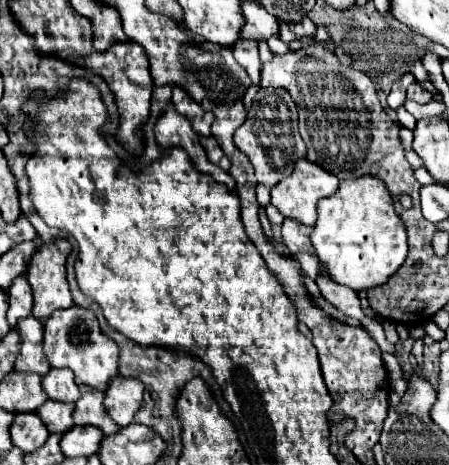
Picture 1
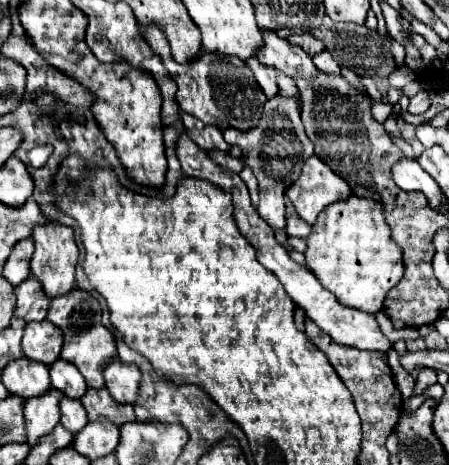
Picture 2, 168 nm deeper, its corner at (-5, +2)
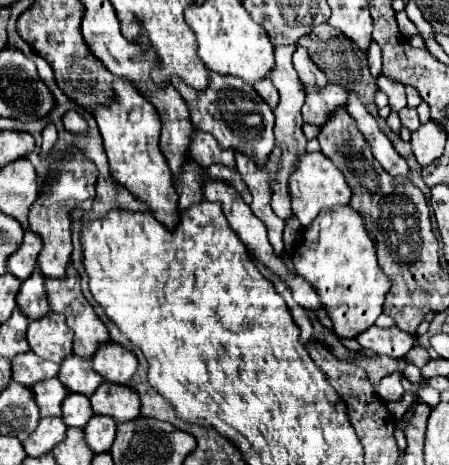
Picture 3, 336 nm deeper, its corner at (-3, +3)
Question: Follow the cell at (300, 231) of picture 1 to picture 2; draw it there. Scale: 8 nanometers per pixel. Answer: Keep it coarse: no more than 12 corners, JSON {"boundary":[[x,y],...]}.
{"boundary":[[286,204],[288,236],[306,238],[310,226],[298,218],[294,206]]}

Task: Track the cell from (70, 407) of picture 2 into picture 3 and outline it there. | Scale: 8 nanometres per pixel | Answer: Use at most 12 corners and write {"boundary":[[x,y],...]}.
{"boundary":[[70,393],[62,401],[62,421],[84,427],[92,417],[86,395]]}

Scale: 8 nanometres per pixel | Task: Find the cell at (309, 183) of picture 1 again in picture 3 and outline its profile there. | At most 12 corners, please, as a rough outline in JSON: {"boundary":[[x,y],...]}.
{"boundary":[[306,153],[288,179],[304,227],[322,209],[350,203],[342,173],[322,153]]}

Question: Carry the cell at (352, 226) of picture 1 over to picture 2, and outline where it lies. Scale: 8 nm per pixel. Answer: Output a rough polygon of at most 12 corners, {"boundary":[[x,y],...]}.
{"boundary":[[380,202],[324,208],[306,266],[368,314],[404,274]]}

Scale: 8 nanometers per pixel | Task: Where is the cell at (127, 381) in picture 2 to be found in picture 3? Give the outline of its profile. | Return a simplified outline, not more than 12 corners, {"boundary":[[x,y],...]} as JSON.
{"boundary":[[112,341],[98,347],[94,371],[114,385],[132,385],[134,353]]}

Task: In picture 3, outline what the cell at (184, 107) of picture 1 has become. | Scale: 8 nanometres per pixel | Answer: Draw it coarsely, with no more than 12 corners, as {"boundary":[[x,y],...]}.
{"boundary":[[192,133],[190,157],[204,169],[234,167],[234,151],[210,133]]}

